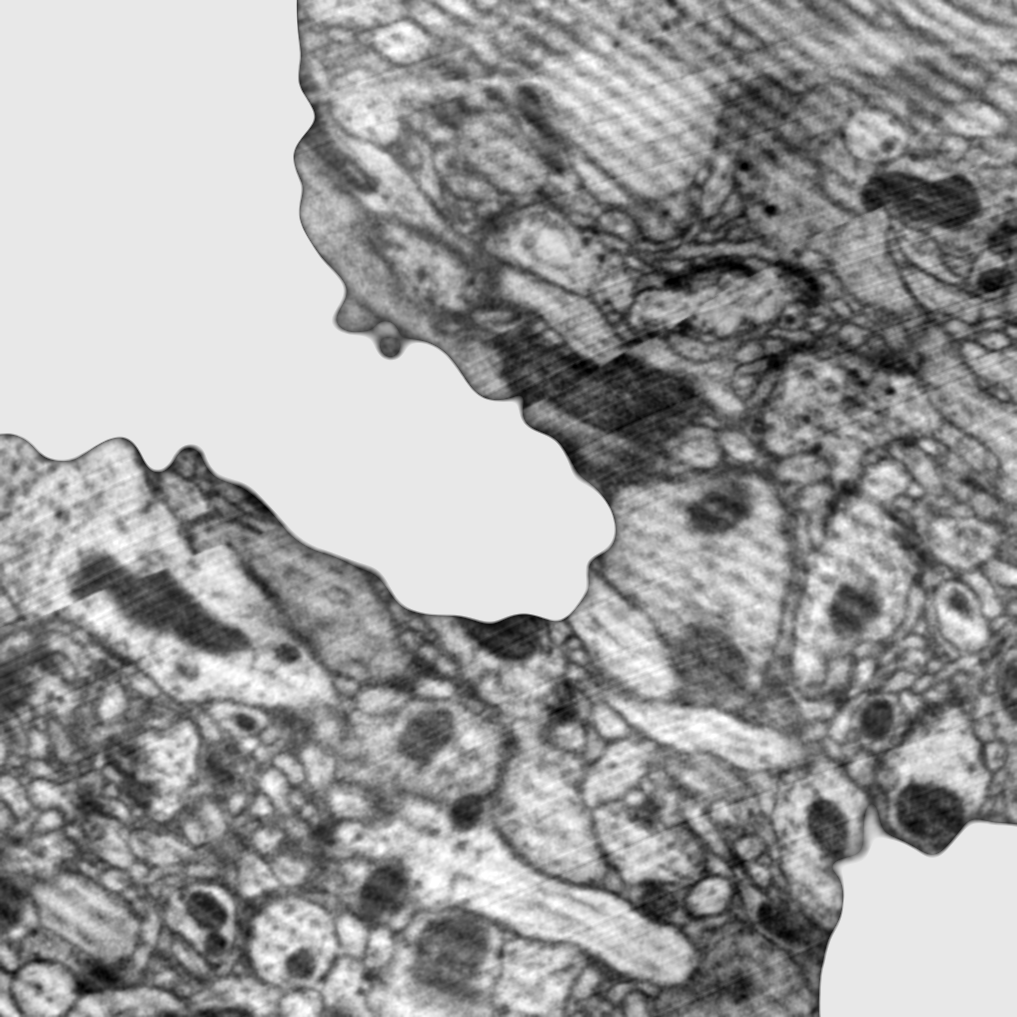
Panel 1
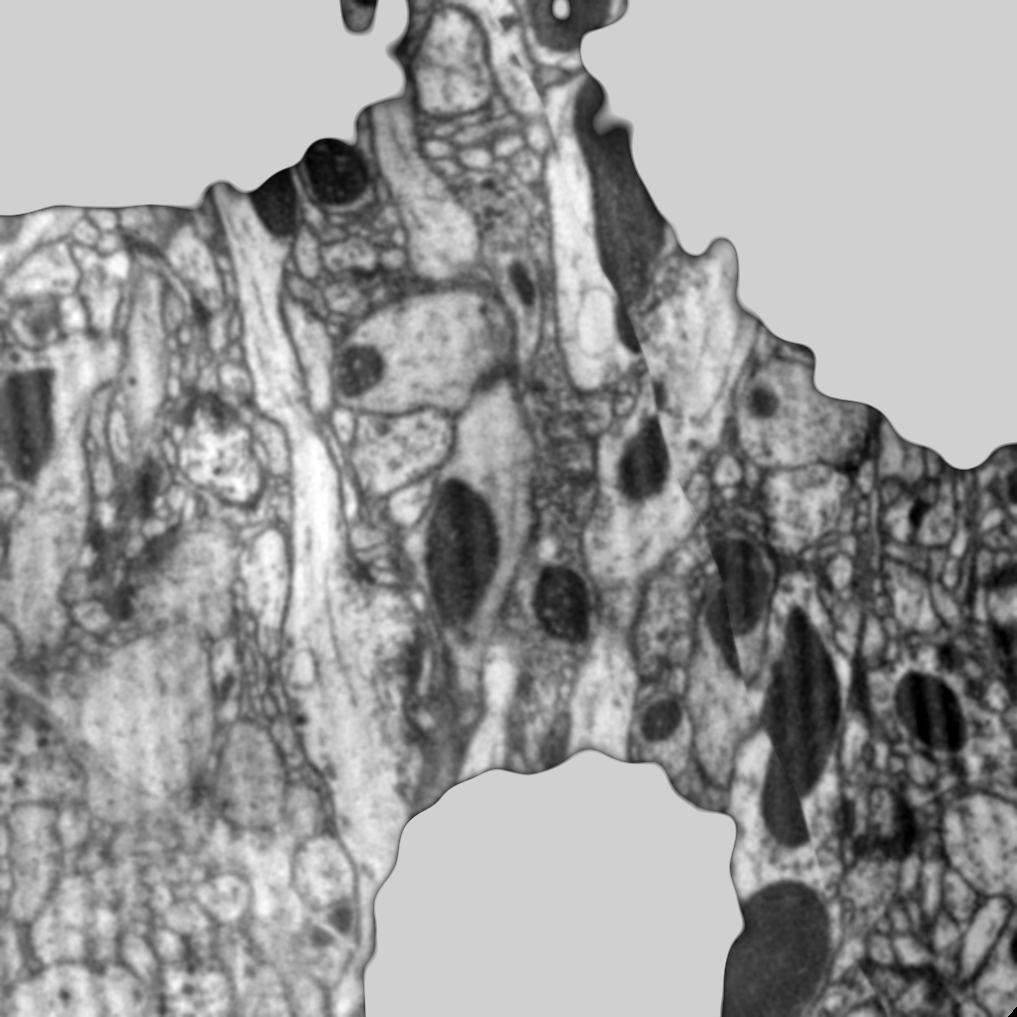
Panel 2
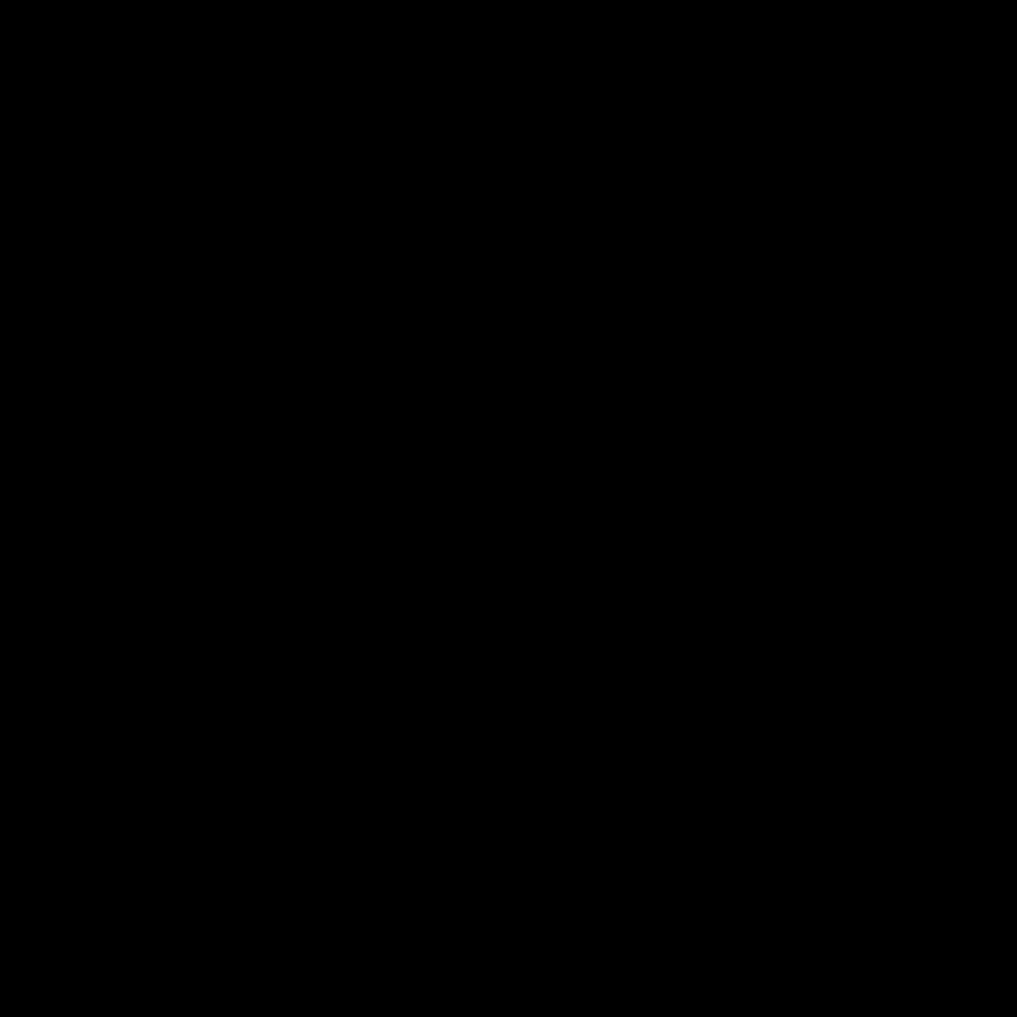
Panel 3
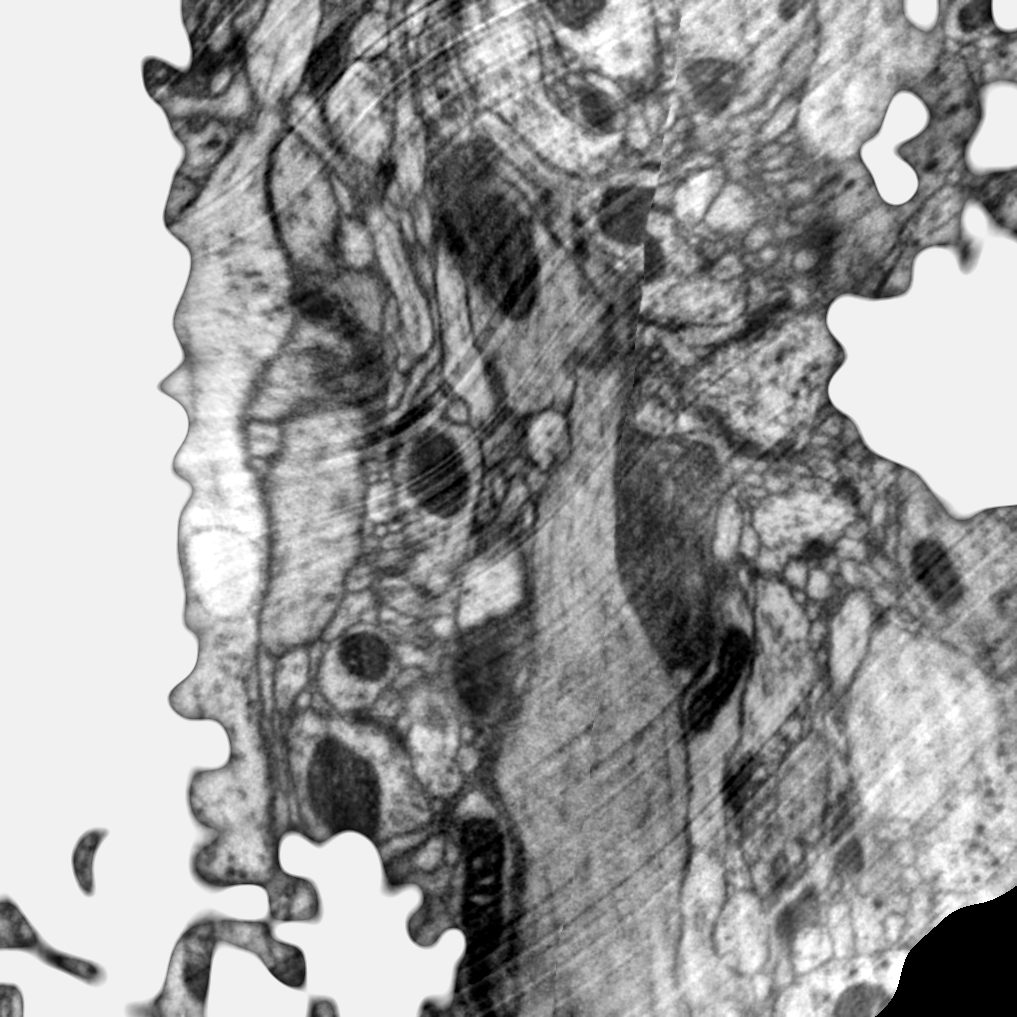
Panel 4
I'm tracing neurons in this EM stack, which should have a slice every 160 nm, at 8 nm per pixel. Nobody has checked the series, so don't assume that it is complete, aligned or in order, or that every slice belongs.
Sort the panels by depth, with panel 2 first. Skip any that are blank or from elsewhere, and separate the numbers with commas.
2, 1, 4

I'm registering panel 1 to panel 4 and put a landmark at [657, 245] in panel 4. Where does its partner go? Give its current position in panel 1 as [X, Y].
[894, 588]

